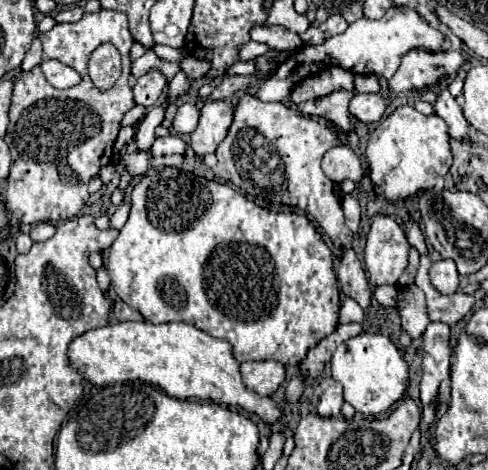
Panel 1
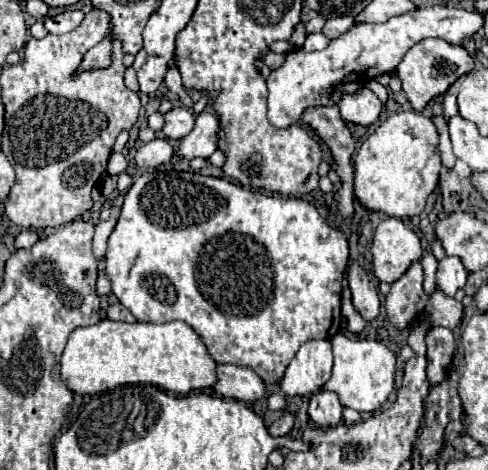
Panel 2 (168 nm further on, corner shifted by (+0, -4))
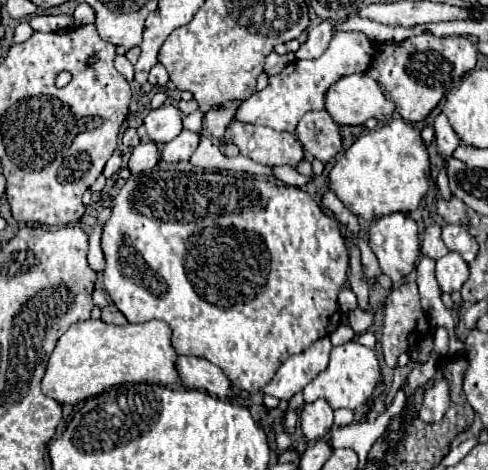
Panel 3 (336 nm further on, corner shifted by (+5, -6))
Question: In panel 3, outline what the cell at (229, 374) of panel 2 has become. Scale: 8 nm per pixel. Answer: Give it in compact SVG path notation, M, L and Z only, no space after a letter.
M179 355L175 361L175 367L179 371L179 383L187 389L205 389L211 395L227 397L231 395L231 381L225 377L225 373L201 357L187 357Z

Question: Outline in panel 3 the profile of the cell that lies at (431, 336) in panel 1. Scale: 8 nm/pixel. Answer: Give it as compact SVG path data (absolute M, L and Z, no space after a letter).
M437 327L437 333L435 333L435 353L437 355L447 355L449 351L449 331L445 327Z

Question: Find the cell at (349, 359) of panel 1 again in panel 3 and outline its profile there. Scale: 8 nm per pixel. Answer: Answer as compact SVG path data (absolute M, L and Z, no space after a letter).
M349 341L331 351L327 369L321 371L309 385L305 385L303 397L305 403L313 403L315 399L325 399L333 409L341 409L341 407L357 409L363 407L367 399L373 395L379 377L381 377L381 367L375 351L357 341Z

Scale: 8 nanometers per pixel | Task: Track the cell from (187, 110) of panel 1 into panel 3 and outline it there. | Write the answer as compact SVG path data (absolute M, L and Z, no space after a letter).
M161 105L159 109L149 111L149 115L145 117L143 125L147 129L147 135L151 141L155 143L167 143L171 139L175 139L183 125L181 125L181 111L173 105Z

